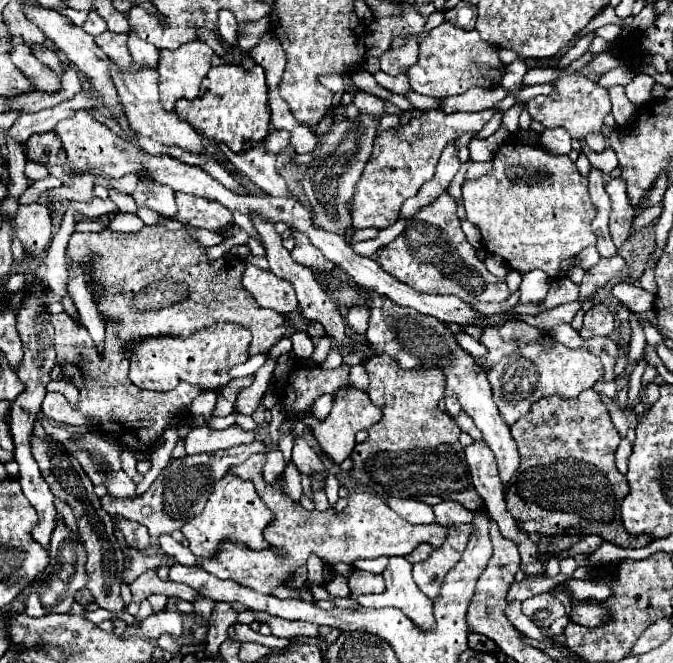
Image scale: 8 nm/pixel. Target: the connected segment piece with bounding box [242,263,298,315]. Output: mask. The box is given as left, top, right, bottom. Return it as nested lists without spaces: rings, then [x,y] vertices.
[[[246,263],[242,283],[244,283],[244,289],[254,295],[254,299],[258,301],[260,307],[274,309],[282,315],[288,315],[288,313],[296,311],[296,307],[298,307],[294,287],[288,281],[278,279],[270,271],[262,271],[262,269]]]

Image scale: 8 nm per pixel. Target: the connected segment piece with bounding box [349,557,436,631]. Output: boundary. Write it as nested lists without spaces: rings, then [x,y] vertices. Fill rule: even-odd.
[[[390,557],[386,571],[382,573],[386,591],[382,595],[352,595],[362,607],[396,607],[400,609],[420,631],[432,631],[436,621],[432,615],[432,601],[418,589],[412,579],[412,563],[404,557]]]

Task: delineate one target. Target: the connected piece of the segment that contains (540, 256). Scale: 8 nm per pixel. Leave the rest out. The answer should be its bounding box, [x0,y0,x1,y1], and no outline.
[464,143,596,277]

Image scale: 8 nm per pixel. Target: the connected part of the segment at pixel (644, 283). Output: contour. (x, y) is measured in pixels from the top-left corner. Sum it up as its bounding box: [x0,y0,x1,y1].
[639,266,657,293]

